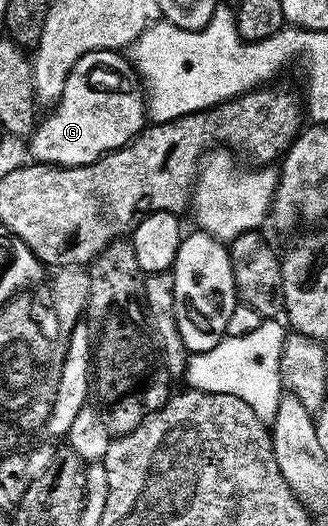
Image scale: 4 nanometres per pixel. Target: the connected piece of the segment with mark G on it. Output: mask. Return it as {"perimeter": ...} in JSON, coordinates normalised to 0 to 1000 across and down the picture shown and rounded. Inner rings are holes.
{"perimeter":[[[357,93],[268,97],[220,127],[195,158],[195,173],[177,198],[149,209],[140,224],[113,232],[85,262],[91,291],[107,308],[134,314],[183,314],[192,321],[244,317],[299,306],[320,291],[341,291],[372,276],[387,276],[436,251],[448,236],[448,205],[436,179],[332,177],[323,169],[284,169],[271,139],[314,124],[351,131],[366,144],[399,144],[393,114]]]}

